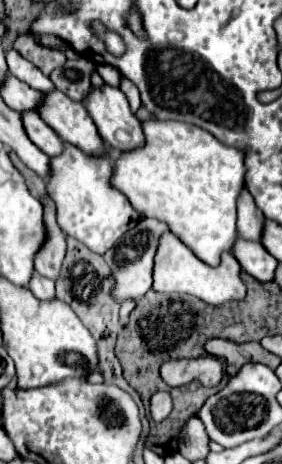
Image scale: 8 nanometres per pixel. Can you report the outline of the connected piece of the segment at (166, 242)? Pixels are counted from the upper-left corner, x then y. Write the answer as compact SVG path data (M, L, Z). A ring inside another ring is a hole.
M164 233L156 253L152 289L160 293L186 293L202 299L208 305L222 305L222 303L240 301L246 297L246 285L240 273L242 273L240 263L232 253L226 253L226 257L218 267L208 267L174 233Z

